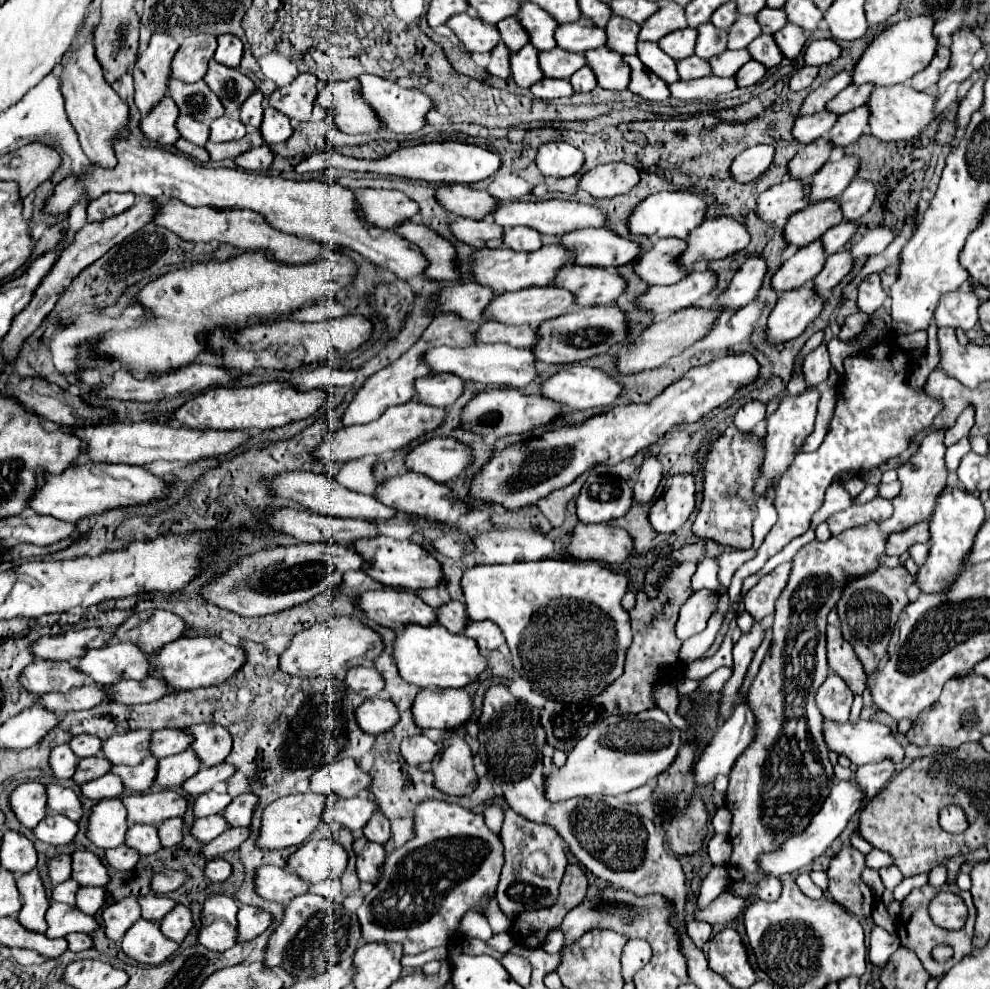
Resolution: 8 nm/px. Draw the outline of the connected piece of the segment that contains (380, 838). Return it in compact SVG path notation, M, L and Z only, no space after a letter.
M373 815L373 819L365 825L363 835L379 845L385 845L391 839L391 829L389 829L389 819L385 819L385 815Z

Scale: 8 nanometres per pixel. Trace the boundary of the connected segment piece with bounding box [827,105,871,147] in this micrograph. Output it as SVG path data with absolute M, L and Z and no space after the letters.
M861 105L849 113L843 113L839 115L837 123L833 125L833 129L827 133L827 139L835 145L835 147L845 147L849 143L855 143L865 127L869 125L869 107L867 105Z

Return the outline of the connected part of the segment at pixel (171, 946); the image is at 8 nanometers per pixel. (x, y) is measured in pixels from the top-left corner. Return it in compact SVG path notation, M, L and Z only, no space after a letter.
M139 919L121 941L129 959L145 965L159 965L179 947L175 941L161 933L159 923Z

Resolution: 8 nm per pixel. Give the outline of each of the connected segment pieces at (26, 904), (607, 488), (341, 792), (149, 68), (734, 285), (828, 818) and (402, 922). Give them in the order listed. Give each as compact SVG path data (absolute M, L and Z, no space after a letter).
M33 869L25 875L19 875L17 887L21 891L21 903L23 903L23 907L17 915L19 923L31 931L45 933L45 929L47 929L45 913L51 907L51 899L45 893L45 885L43 885L39 871Z
M589 475L577 497L577 517L583 523L607 523L623 517L631 503L633 481L615 475Z
M341 759L315 771L311 777L311 791L323 793L327 797L355 797L359 791L369 789L371 783L373 777L361 771L353 759Z
M153 33L147 51L137 59L133 67L135 79L135 105L141 115L149 115L151 109L167 95L167 83L171 79L171 59L179 45L173 37Z
M763 255L749 257L735 273L725 295L719 297L719 307L723 307L725 311L745 307L749 301L757 297L767 271L769 271L769 263Z
M837 781L829 793L829 797L825 799L821 811L813 817L813 823L809 823L809 827L801 833L801 835L793 835L793 839L785 841L785 847L781 847L781 851L775 851L775 855L763 855L759 867L763 871L767 871L767 875L771 877L781 877L793 871L799 871L807 865L813 863L813 859L817 859L819 855L825 853L825 849L841 835L841 831L847 827L849 819L861 809L861 803L865 799L865 791L853 781Z
M433 799L419 803L415 811L415 839L411 839L409 843L387 855L381 881L373 887L369 895L365 895L363 905L357 911L363 939L367 943L397 941L403 945L405 955L417 955L439 945L449 945L453 933L459 927L461 917L469 909L473 909L487 893L491 895L491 901L485 909L485 915L493 933L507 931L511 923L505 919L495 901L495 887L499 881L501 867L503 867L503 843L497 835L489 831L481 815L475 815L455 803L443 803Z

